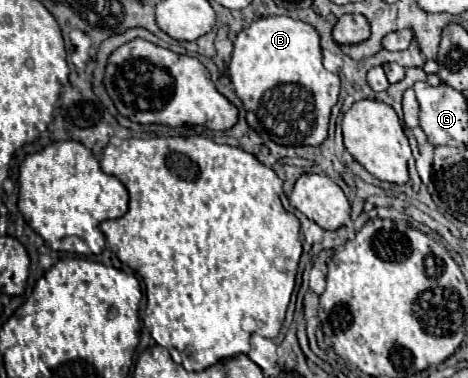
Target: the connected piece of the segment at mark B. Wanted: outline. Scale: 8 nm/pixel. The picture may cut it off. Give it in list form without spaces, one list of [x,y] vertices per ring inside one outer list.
[[[262,17],[234,39],[230,79],[244,103],[248,125],[278,145],[320,145],[328,137],[330,109],[338,101],[340,79],[322,67],[318,31],[290,17]]]

